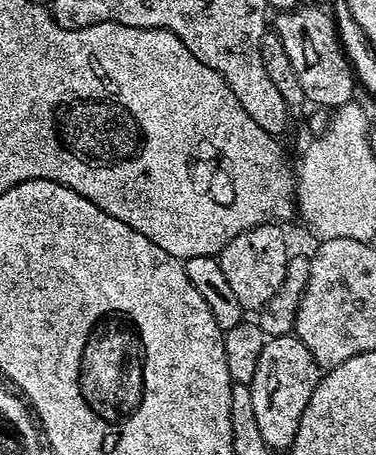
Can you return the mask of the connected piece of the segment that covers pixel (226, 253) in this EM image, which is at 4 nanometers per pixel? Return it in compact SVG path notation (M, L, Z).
M276 223L255 225L253 229L234 235L234 239L230 239L218 255L222 272L226 275L234 296L246 311L258 311L263 305L270 303L274 291L282 287L282 279L286 279L290 250L280 227Z

